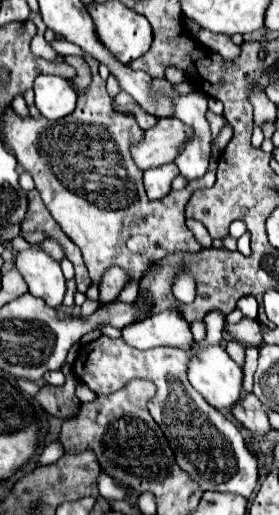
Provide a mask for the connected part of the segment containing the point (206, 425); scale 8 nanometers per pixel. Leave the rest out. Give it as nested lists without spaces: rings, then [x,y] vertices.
[[[100,336],[98,340],[80,346],[74,362],[74,374],[96,394],[114,394],[132,378],[152,380],[158,388],[158,394],[148,404],[150,414],[162,428],[180,470],[184,470],[204,492],[234,492],[248,498],[254,492],[258,480],[256,458],[248,452],[238,428],[216,408],[210,408],[210,404],[206,404],[206,400],[202,400],[202,396],[190,386],[186,378],[190,358],[192,350],[136,350],[124,344],[122,338],[114,340]]]

